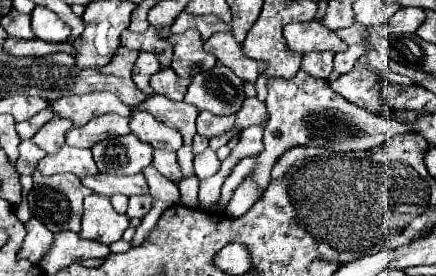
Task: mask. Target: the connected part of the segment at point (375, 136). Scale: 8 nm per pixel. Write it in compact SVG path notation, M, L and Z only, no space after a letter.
M302 69L296 73L294 79L268 81L266 107L270 113L270 121L264 129L264 151L258 155L258 167L250 173L262 189L266 189L270 183L268 175L276 159L294 145L320 145L328 149L332 147L334 151L366 151L388 141L394 133L412 131L408 123L400 123L396 119L376 115L348 103L342 95L334 93L328 87L326 79L316 79Z

